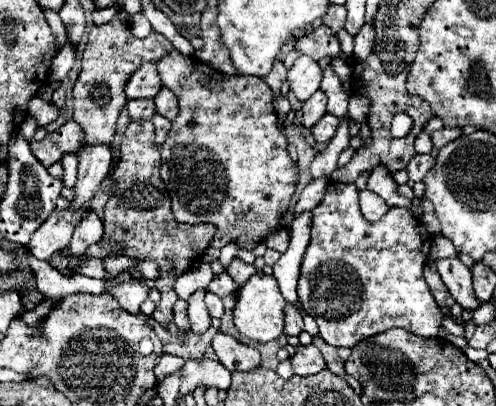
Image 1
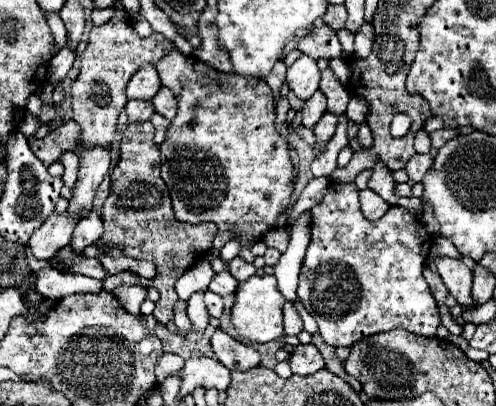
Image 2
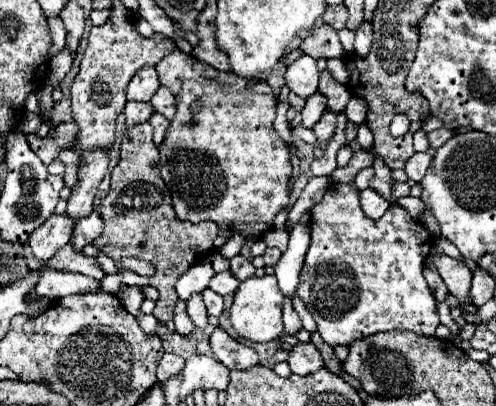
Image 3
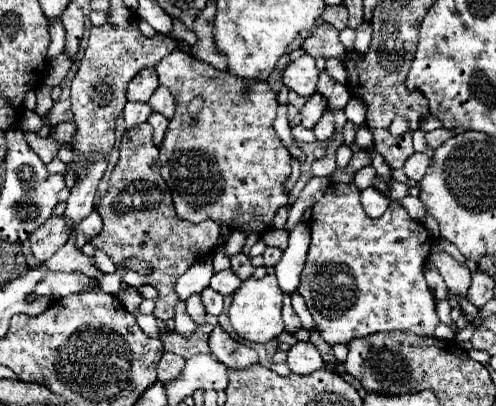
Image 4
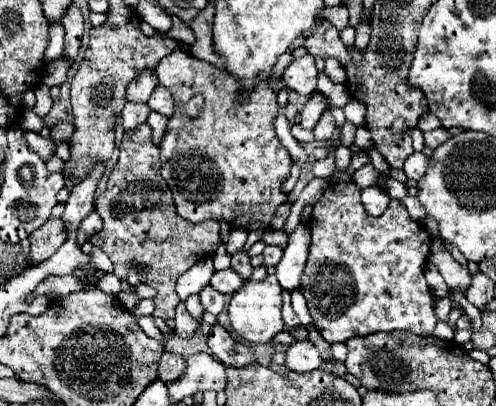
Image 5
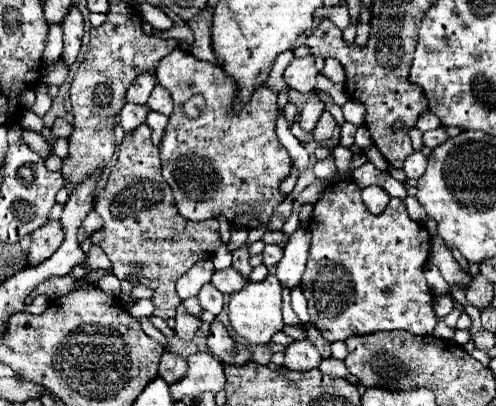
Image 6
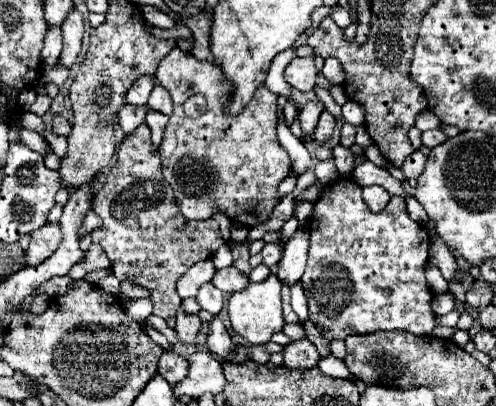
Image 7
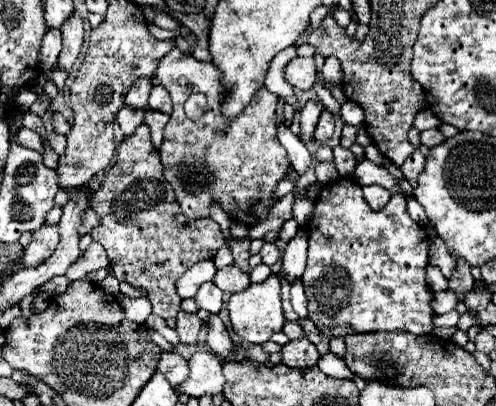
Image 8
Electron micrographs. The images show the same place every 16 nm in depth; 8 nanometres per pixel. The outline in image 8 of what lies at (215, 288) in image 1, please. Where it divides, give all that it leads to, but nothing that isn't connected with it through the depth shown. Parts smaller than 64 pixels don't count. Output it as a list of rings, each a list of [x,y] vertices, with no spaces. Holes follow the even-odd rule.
[[[226,266],[226,268],[222,268],[222,270],[216,272],[214,284],[220,290],[230,292],[230,294],[242,292],[242,290],[246,290],[250,286],[250,274],[244,272],[244,270],[240,270],[240,268],[236,268],[236,266]]]

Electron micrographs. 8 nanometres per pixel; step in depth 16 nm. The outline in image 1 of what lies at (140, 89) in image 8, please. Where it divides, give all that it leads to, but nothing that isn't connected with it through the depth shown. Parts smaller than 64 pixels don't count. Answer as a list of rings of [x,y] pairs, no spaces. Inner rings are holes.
[[[144,64],[144,68],[138,68],[132,80],[128,80],[126,96],[128,100],[150,100],[158,94],[160,88],[162,84],[156,72],[156,64]]]

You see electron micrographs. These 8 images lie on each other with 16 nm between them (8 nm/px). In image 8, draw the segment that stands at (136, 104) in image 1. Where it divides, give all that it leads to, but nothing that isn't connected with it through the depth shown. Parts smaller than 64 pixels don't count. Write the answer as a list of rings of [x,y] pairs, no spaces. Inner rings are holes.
[[[124,106],[116,114],[116,124],[120,126],[120,130],[122,130],[124,136],[130,136],[142,122],[144,122],[144,110],[138,110],[138,108]]]

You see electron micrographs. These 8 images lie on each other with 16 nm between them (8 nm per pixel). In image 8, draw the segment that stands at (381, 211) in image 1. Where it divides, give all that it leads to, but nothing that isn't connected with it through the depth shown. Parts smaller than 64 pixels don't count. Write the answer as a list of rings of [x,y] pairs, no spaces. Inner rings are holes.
[[[376,184],[364,186],[364,198],[366,198],[366,202],[368,202],[374,210],[380,210],[384,204],[388,204],[390,196],[392,196],[392,194],[390,194],[386,188],[382,188],[382,186],[376,186]]]

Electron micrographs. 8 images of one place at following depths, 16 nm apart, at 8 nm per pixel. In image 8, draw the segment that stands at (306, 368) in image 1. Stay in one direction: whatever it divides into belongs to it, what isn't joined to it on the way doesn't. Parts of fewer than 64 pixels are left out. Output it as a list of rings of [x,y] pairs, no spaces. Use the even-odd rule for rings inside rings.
[[[306,336],[298,338],[298,340],[290,340],[288,344],[284,344],[280,354],[282,354],[282,364],[286,364],[290,368],[314,366],[320,358],[320,354],[316,352],[316,346]]]

